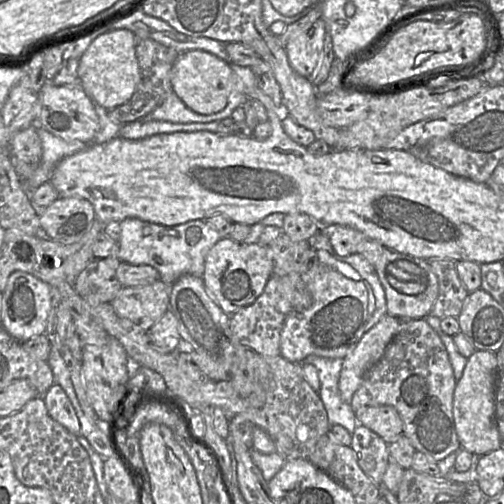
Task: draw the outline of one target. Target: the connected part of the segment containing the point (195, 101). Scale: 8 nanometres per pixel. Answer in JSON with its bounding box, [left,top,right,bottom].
[171,50,232,115]

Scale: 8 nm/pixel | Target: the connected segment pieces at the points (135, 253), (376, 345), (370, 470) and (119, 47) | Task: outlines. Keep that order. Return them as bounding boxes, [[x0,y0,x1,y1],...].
[[116,218,224,286],[339,314,411,403],[350,425,390,483],[78,29,140,110]]

